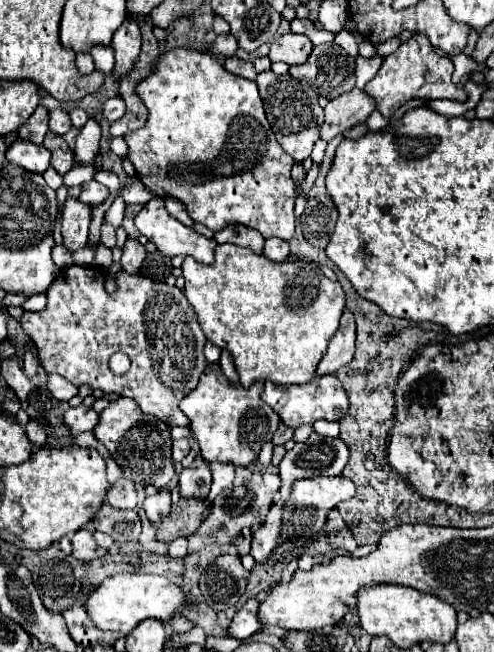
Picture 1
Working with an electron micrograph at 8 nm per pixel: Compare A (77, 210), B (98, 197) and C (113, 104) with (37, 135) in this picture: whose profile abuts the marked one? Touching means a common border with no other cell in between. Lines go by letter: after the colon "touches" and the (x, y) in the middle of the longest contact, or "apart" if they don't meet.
A: apart
B: apart
C: apart

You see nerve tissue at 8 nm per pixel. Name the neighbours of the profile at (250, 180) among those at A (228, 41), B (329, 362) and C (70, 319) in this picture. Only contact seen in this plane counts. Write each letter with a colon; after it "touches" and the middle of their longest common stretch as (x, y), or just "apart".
A: touches (214, 55)
B: apart
C: apart

